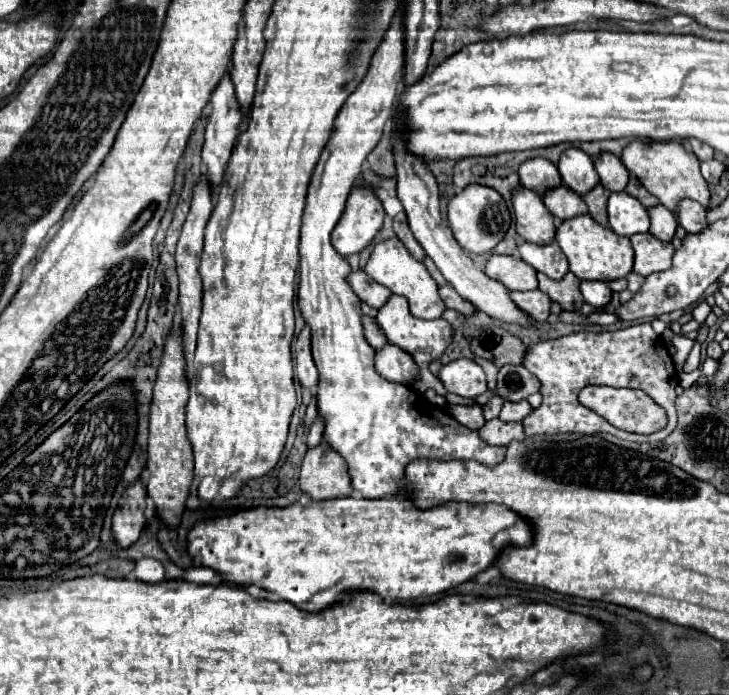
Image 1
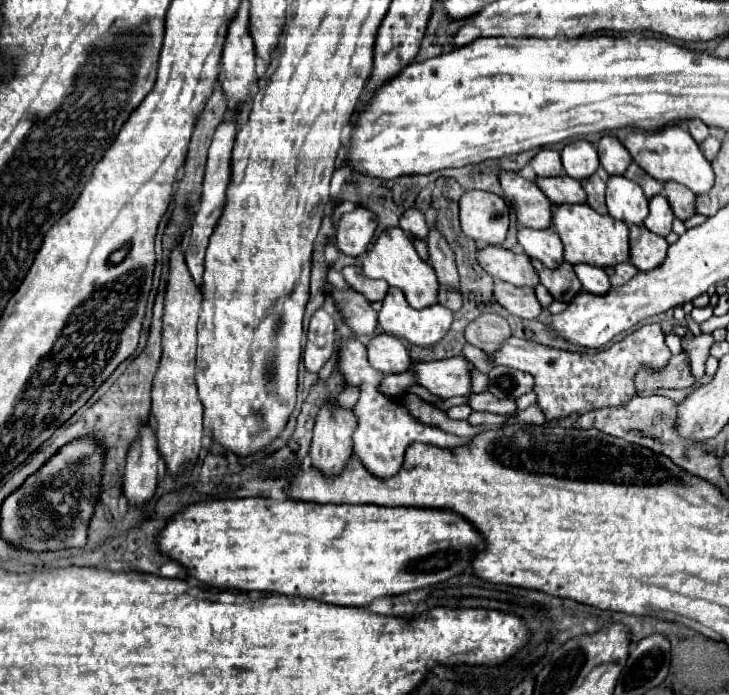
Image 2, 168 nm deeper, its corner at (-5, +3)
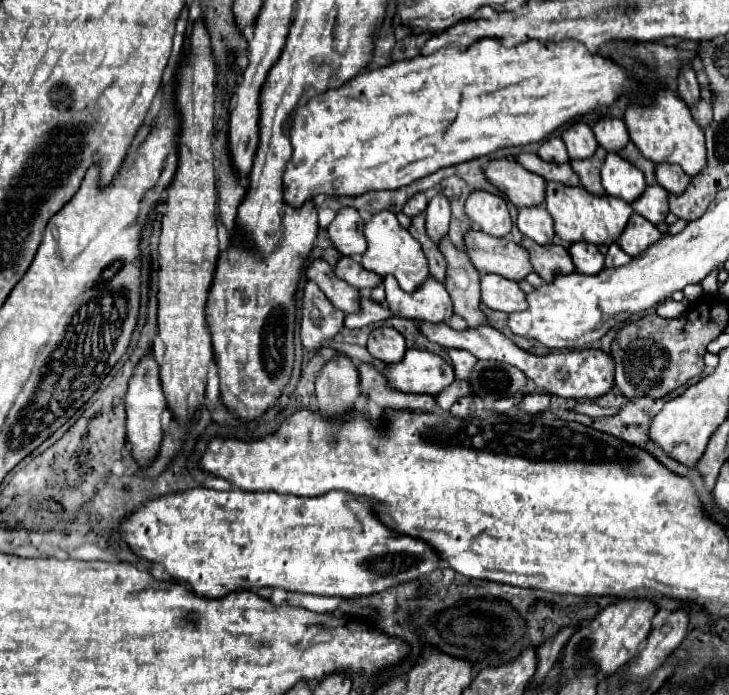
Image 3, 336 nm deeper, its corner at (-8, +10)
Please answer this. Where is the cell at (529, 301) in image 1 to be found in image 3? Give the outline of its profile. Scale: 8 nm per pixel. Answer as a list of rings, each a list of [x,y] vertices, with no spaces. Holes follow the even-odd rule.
[[[484,274],[480,278],[480,302],[500,312],[520,312],[526,304],[526,294],[518,288],[518,282],[506,280],[498,274]]]

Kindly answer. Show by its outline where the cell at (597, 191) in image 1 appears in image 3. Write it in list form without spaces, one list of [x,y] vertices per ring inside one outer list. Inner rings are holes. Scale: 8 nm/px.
[[[598,146],[594,156],[586,158],[586,160],[570,160],[570,166],[574,168],[574,172],[580,178],[580,186],[584,186],[588,192],[598,194],[598,196],[604,194],[604,188],[600,184],[600,168],[602,168],[604,158],[606,158],[606,150],[602,146]]]

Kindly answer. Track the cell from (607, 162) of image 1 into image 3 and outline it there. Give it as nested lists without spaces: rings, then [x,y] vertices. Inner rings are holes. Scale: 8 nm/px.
[[[606,116],[606,118],[598,120],[592,126],[592,130],[594,130],[594,136],[596,136],[598,144],[602,148],[606,148],[608,152],[618,152],[630,140],[626,124],[616,116]]]

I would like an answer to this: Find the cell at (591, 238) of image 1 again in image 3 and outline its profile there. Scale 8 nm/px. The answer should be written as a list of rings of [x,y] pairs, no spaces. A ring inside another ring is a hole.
[[[546,184],[546,200],[544,206],[554,220],[556,234],[566,242],[590,242],[590,244],[612,244],[622,234],[628,218],[632,216],[632,206],[614,196],[594,196],[586,192],[582,186],[566,186],[566,184]]]

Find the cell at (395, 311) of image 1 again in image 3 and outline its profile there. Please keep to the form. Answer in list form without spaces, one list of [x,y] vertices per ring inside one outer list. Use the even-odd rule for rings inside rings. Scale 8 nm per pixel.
[[[386,276],[384,286],[386,304],[400,318],[448,322],[452,316],[452,302],[448,290],[442,282],[432,280],[432,276],[428,276],[414,292],[404,292],[394,276]]]

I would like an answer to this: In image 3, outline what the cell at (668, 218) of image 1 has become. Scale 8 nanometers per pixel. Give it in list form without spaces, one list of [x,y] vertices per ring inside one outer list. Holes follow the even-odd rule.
[[[660,184],[646,186],[644,194],[632,202],[632,208],[652,224],[658,224],[668,214],[668,192]]]

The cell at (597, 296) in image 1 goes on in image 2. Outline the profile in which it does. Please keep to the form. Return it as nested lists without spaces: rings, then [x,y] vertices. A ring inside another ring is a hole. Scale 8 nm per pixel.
[[[577,265],[575,267],[575,273],[579,277],[579,281],[583,283],[583,289],[585,291],[591,291],[591,293],[599,293],[599,295],[605,295],[609,289],[611,289],[611,283],[609,283],[609,277],[603,269],[599,267],[591,267],[591,265]]]

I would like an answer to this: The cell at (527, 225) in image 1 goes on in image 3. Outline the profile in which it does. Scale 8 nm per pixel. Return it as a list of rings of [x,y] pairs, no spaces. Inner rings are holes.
[[[498,158],[488,164],[484,176],[508,196],[508,200],[516,208],[524,206],[538,206],[544,202],[546,182],[542,176],[532,174],[530,170],[522,168],[518,162],[508,158]]]

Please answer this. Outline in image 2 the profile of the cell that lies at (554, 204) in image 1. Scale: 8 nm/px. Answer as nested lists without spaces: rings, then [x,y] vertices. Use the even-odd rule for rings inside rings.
[[[559,175],[559,177],[537,177],[535,183],[539,189],[549,197],[551,203],[555,205],[565,205],[565,203],[585,203],[587,195],[581,187],[581,183],[573,177]]]

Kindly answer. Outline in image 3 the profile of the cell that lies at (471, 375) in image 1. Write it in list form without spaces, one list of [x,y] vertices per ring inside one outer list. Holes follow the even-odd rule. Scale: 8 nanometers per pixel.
[[[406,350],[406,356],[398,364],[384,364],[384,378],[392,390],[406,394],[432,394],[436,396],[448,384],[454,382],[454,368],[440,356],[426,350]]]

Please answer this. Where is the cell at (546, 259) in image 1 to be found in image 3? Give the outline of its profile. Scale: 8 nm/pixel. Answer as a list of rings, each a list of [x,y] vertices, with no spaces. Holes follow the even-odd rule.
[[[544,206],[520,208],[516,226],[526,238],[532,238],[538,244],[548,244],[554,238],[554,222]]]

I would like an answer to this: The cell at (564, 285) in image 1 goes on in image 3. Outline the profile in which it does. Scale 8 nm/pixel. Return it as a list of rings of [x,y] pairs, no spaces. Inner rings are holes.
[[[522,238],[520,244],[528,250],[532,268],[544,282],[554,280],[554,276],[558,276],[558,274],[574,272],[574,262],[564,246],[560,246],[560,244],[544,244],[542,246],[530,238]]]

